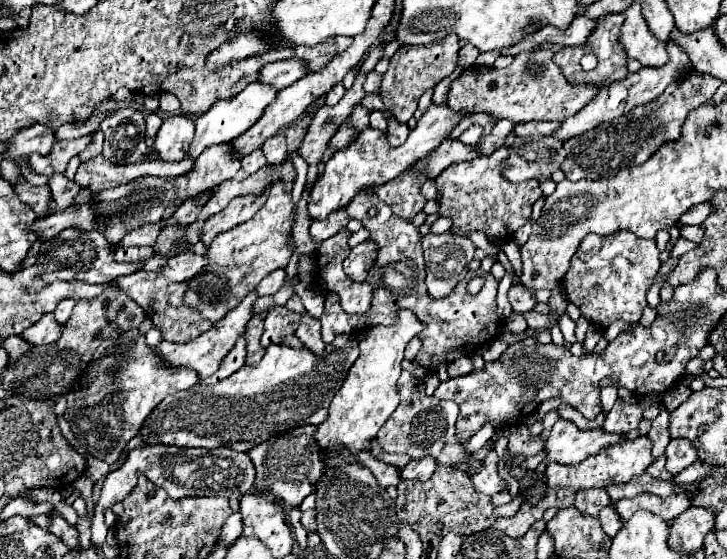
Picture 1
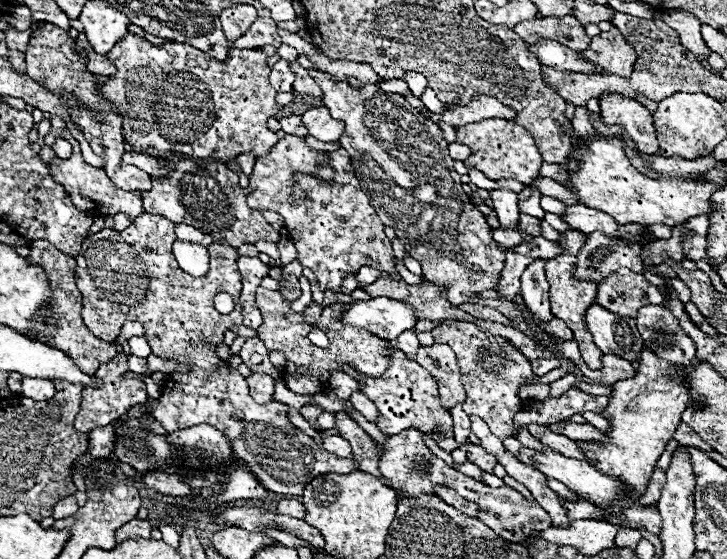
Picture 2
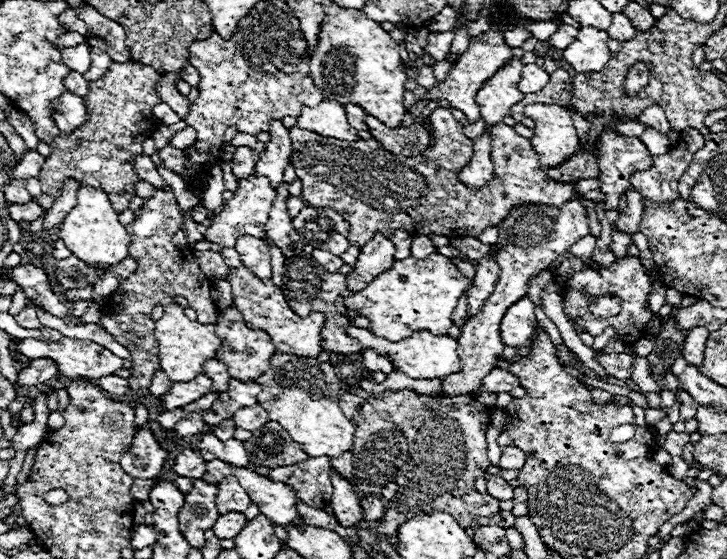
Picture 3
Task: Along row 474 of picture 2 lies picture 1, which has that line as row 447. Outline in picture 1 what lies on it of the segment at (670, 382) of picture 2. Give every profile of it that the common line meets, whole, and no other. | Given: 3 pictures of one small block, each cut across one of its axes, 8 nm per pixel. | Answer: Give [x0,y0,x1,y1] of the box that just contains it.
[546,436,652,490]

